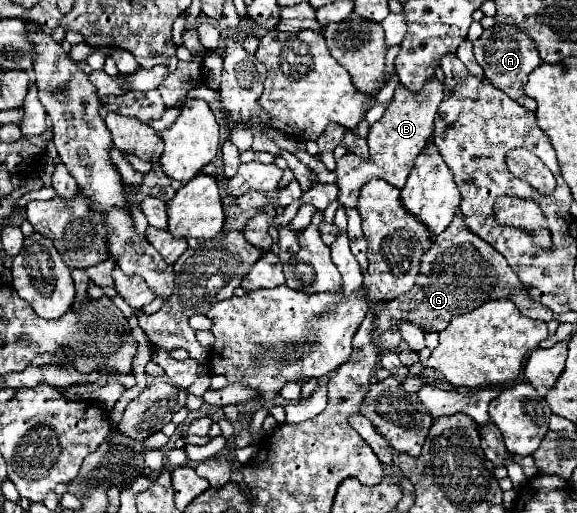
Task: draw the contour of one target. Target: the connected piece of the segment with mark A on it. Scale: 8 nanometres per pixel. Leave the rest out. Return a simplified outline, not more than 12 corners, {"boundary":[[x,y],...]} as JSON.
{"boundary":[[514,25],[474,41],[486,79],[516,101],[542,63],[536,41]]}

